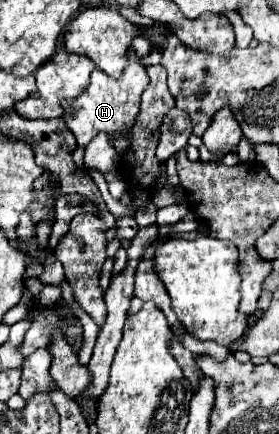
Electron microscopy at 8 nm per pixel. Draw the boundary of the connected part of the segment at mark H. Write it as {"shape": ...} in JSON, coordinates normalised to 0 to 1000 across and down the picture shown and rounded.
{"shape":[[[495,145],[459,150],[444,159],[437,182],[423,182],[423,187],[387,177],[373,164],[337,159],[315,205],[272,233],[251,237],[251,251],[265,256],[265,265],[229,270],[244,297],[272,316],[280,339],[308,339],[351,306],[380,306],[394,329],[409,329],[423,316],[452,311],[452,302],[466,302],[466,293],[480,288],[480,279],[502,260],[502,219],[516,210],[516,200],[530,200],[530,173],[523,173],[523,159]]]}

